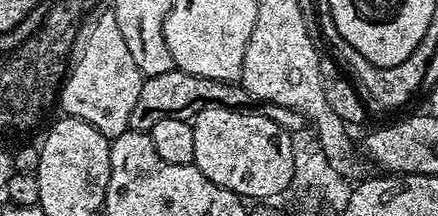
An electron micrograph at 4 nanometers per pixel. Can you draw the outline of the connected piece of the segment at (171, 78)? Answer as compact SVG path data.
M173 67L162 75L144 77L134 109L130 112L128 128L133 133L147 133L162 119L182 119L192 121L196 114L207 105L224 105L227 109L249 108L253 97L247 93L244 86L236 81L219 81L206 79L202 75L190 75L186 71Z

